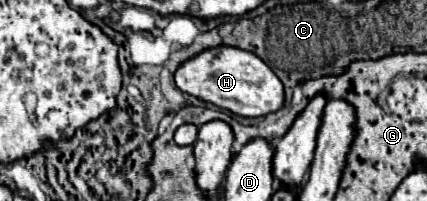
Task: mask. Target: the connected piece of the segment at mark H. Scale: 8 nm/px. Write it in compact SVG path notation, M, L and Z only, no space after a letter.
M230 46L204 50L196 58L184 62L176 70L176 86L198 100L210 102L222 110L230 110L242 118L268 116L284 106L284 84L280 78L256 54Z

